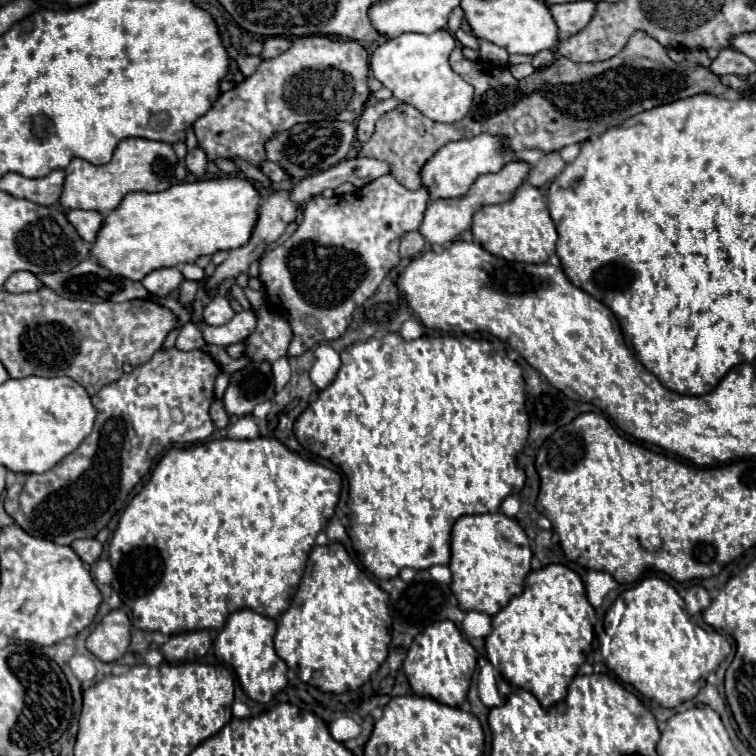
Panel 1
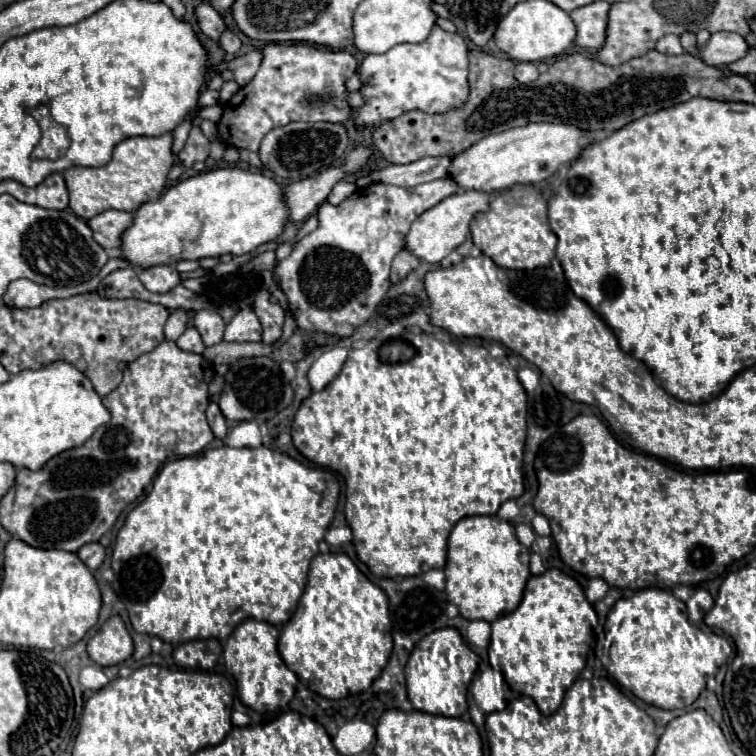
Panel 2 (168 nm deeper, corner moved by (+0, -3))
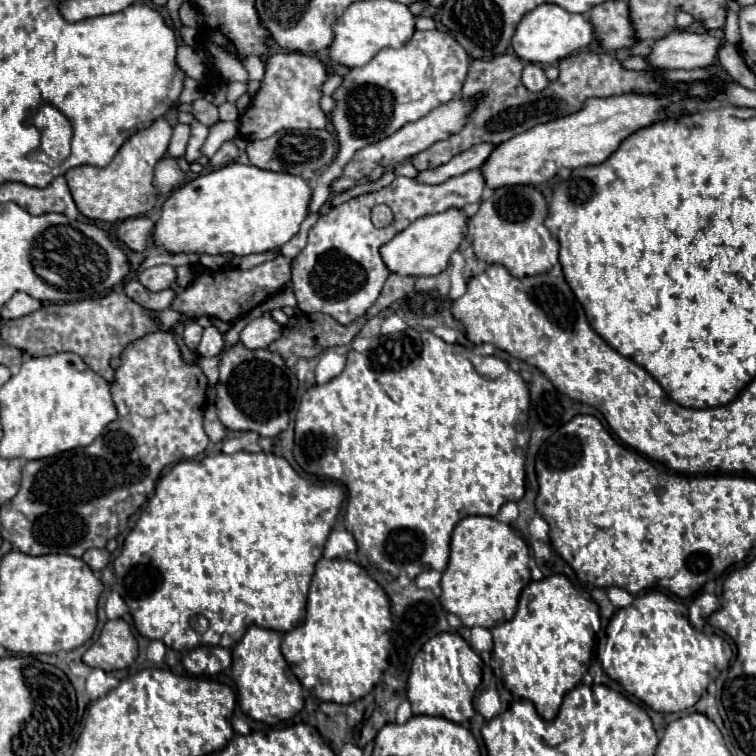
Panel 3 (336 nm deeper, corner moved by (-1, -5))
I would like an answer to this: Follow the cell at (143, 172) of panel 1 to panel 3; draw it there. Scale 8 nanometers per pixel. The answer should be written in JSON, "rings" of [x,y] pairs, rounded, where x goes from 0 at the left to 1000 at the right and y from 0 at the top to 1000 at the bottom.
{"rings":[[[208,157],[200,168],[181,173],[176,181],[171,181],[142,221],[131,224],[123,218],[107,218],[91,224],[86,229],[86,237],[102,276],[115,290],[142,295],[184,287],[200,279],[208,266],[208,250],[202,247],[202,224],[208,213],[218,208],[218,194],[226,187],[226,176],[226,165],[218,157]]]}

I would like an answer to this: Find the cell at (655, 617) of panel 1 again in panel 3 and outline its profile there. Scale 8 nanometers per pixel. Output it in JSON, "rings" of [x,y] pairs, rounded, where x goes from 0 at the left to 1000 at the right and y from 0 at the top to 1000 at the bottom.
{"rings":[[[874,782],[843,787],[837,800],[817,806],[802,829],[802,844],[800,858],[792,865],[799,889],[832,919],[874,943],[914,938],[938,901],[964,882],[970,866],[956,843],[914,829],[909,803]]]}

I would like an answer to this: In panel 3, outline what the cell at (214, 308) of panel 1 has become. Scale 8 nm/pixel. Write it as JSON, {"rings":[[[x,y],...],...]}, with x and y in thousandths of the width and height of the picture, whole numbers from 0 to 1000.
{"rings":[[[282,430],[271,433],[269,448],[266,448],[263,459],[261,459],[263,470],[269,470],[269,472],[282,472],[282,470],[292,467],[292,462],[295,462],[295,443],[292,443],[292,440],[287,438],[287,433],[282,433]]]}

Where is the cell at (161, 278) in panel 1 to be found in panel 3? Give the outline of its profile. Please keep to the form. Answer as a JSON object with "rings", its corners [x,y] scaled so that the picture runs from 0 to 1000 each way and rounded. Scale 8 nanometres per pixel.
{"rings":[[[208,351],[192,356],[184,364],[184,374],[192,377],[197,385],[216,385],[231,374],[231,356],[226,351]]]}

